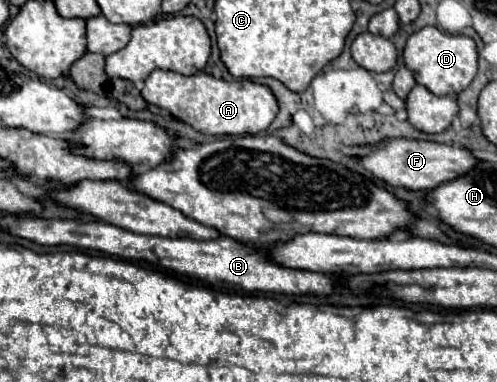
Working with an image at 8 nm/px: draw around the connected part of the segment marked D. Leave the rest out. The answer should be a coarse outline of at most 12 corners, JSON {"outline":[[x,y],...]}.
{"outline":[[424,27],[404,63],[434,95],[456,97],[478,71],[476,43]]}

